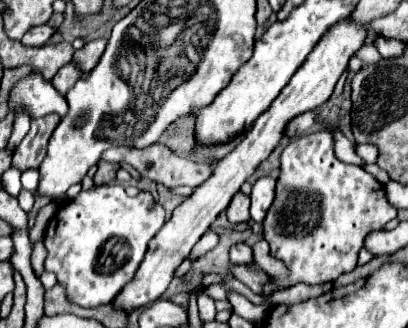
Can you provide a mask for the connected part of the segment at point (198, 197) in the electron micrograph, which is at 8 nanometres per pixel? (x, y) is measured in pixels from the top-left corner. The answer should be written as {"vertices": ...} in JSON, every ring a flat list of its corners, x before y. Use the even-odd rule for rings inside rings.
{"vertices":[[348,18,342,20,340,24,336,24,336,28,330,28,322,36,320,44,316,44,316,48,310,52,310,56,304,60,304,64,294,72,294,76,282,88,282,92,270,104,270,108,258,116,258,120,254,122,250,132,244,136,244,140,214,166,212,176,204,184,200,184,194,190,194,194,190,198,186,198,174,210,172,218,152,238,152,244,148,244,148,256,144,256,144,264,140,264,140,268,136,270,136,276,118,292,116,300,112,300,116,310,134,312,142,306,156,302,168,290,168,284,172,282,176,268,182,264,184,258,188,258,190,250,200,240,200,236,210,228,210,224,216,220,216,216,230,204,232,196,240,190,240,186,254,174,254,170,270,156,270,152,286,136,288,122,292,118,300,116,302,112,322,106,330,98,338,78,348,68,348,60,364,44,364,38,366,38,366,30,356,26]]}

